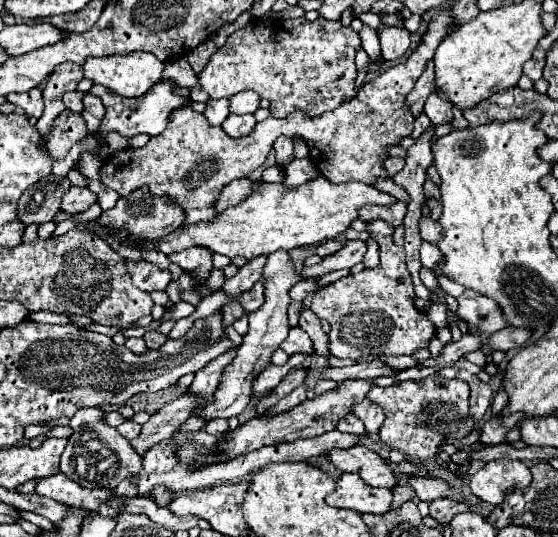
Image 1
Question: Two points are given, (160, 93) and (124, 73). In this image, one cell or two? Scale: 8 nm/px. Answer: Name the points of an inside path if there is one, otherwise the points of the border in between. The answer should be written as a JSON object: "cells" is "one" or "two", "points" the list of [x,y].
{"cells":"two","points":[[94,84],[103,85],[110,89],[110,91],[122,95],[122,97],[141,97],[146,94],[146,91],[150,90],[150,87],[163,80]]}

